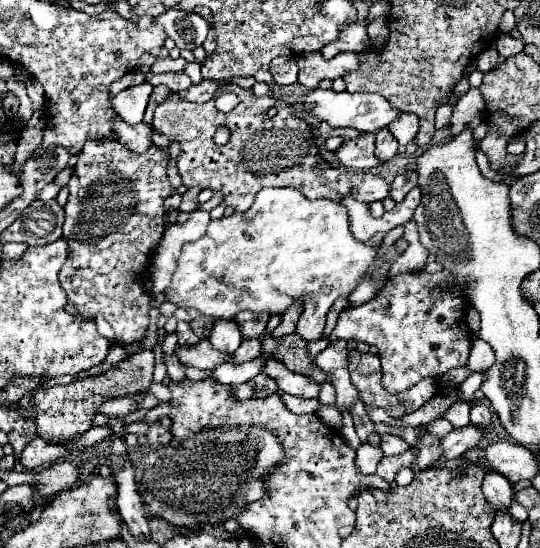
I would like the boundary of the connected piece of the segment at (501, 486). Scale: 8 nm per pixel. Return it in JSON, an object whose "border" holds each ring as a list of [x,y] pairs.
{"border":[[[485,467],[483,495],[487,497],[487,501],[495,511],[499,511],[501,507],[509,507],[513,501],[513,489],[509,479],[503,479],[503,475],[495,475],[495,471],[487,471],[487,467]]]}

